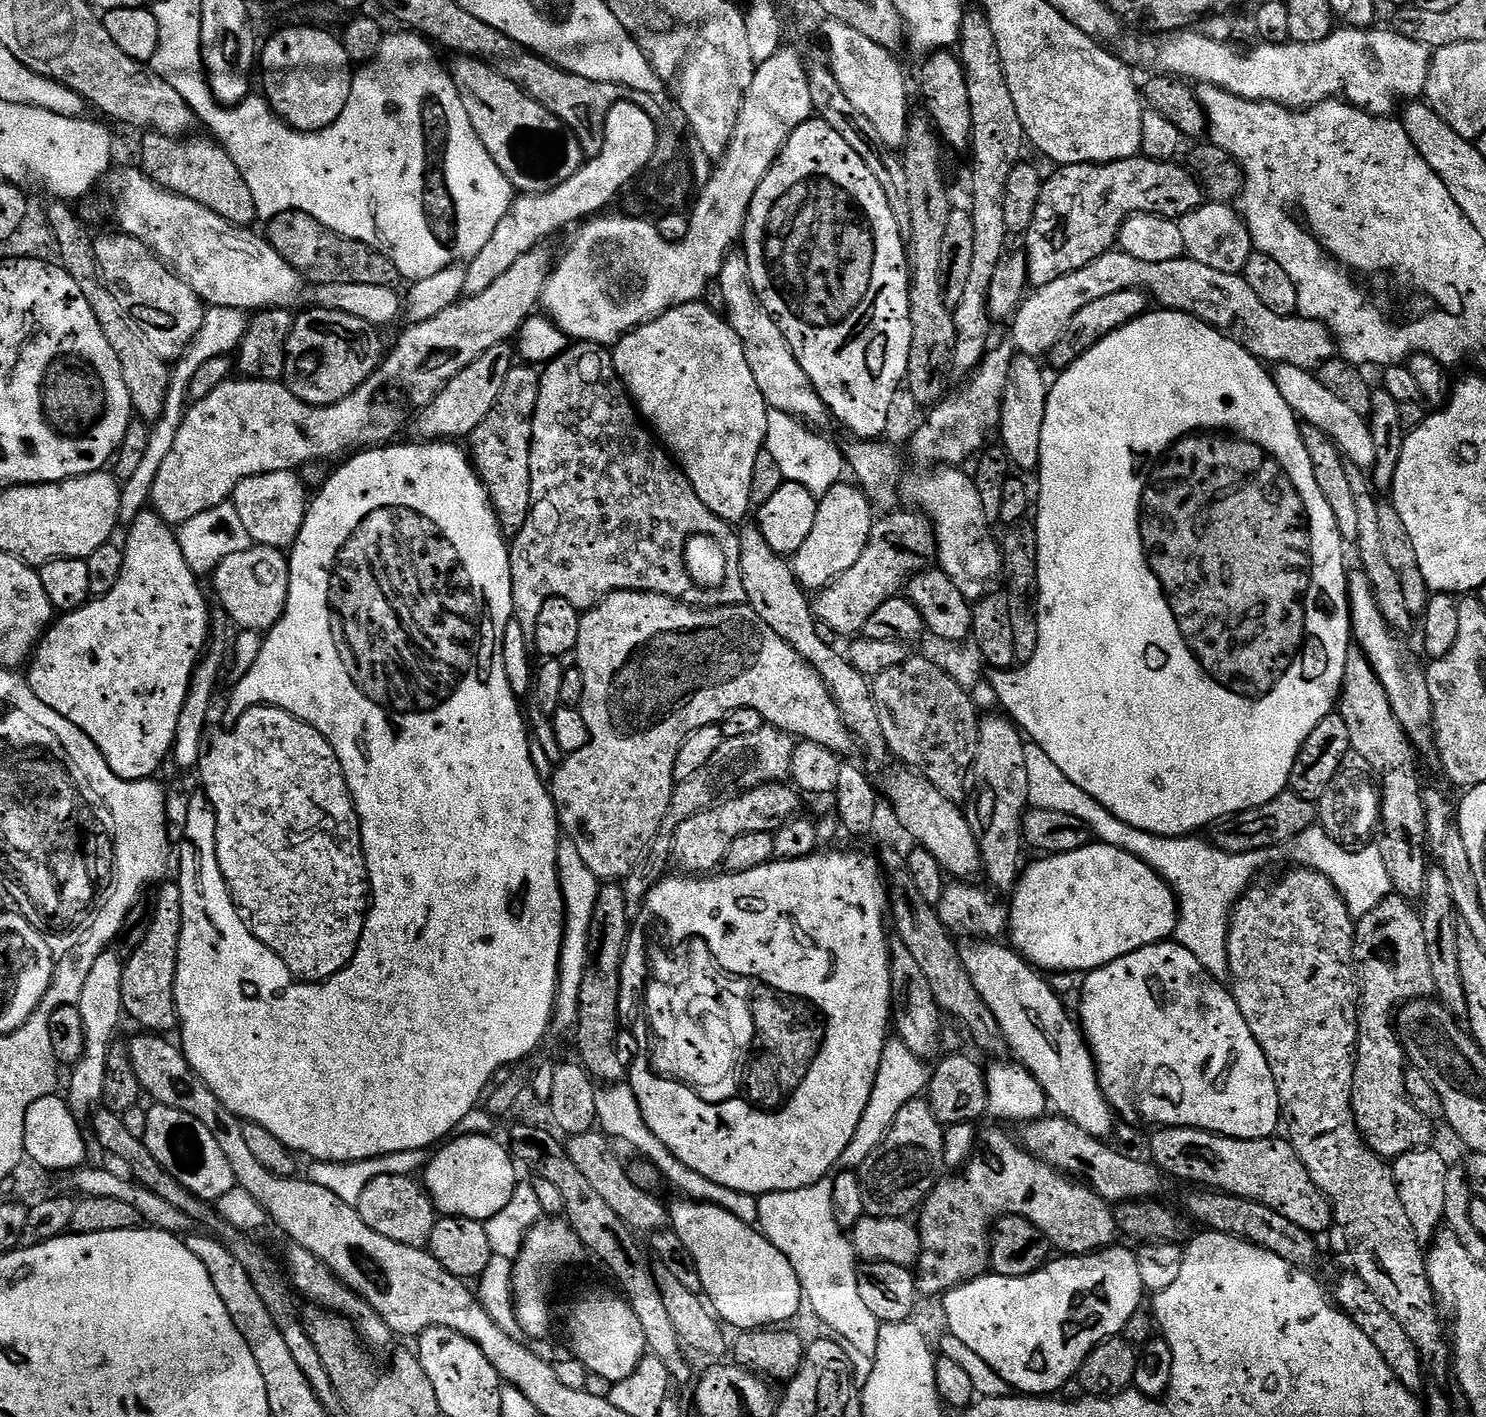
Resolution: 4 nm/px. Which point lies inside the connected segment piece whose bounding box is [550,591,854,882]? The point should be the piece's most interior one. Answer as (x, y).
(654, 669)

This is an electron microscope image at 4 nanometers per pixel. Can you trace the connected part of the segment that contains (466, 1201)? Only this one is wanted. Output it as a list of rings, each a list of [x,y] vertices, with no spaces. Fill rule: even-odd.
[[[459,1136],[441,1143],[431,1153],[432,1161],[424,1168],[422,1187],[437,1213],[486,1222],[510,1202],[510,1194],[514,1194],[518,1183],[517,1165],[511,1151],[490,1137]]]

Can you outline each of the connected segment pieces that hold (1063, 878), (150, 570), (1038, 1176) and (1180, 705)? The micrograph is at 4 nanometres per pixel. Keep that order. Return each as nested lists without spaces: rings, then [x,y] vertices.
[[[1089,842],[1070,853],[1058,853],[1056,855],[1041,855],[1028,869],[1026,867],[1019,873],[1012,892],[1012,904],[1007,905],[1008,927],[1007,939],[1011,947],[1015,948],[1033,968],[1048,972],[1080,972],[1087,974],[1096,968],[1106,966],[1134,950],[1142,950],[1151,944],[1159,944],[1167,941],[1176,929],[1178,909],[1176,907],[1176,895],[1171,886],[1157,874],[1157,872],[1145,862],[1134,858],[1134,854],[1126,854],[1126,850],[1118,850],[1118,846],[1106,846],[1099,842]]]
[[[145,510],[140,512],[138,518],[134,518],[131,524],[127,525],[126,532],[128,532],[128,541],[123,541],[122,544],[124,569],[118,582],[114,582],[114,590],[110,590],[104,596],[89,599],[88,603],[83,604],[81,608],[63,613],[49,627],[39,644],[36,645],[36,651],[30,657],[30,663],[26,668],[26,679],[28,685],[34,690],[34,694],[38,694],[38,698],[42,698],[42,702],[46,702],[46,706],[50,706],[50,710],[58,710],[58,714],[62,714],[62,718],[70,718],[70,722],[74,722],[74,726],[78,726],[78,730],[82,730],[94,742],[94,746],[98,746],[98,750],[102,750],[102,758],[106,758],[106,762],[110,766],[110,770],[114,770],[114,774],[118,774],[123,780],[147,780],[157,775],[155,772],[159,770],[160,762],[169,757],[178,730],[178,714],[181,713],[188,687],[192,681],[192,671],[196,668],[209,643],[210,607],[208,608],[208,600],[204,597],[203,590],[200,589],[199,582],[201,581],[192,572],[190,566],[187,565],[186,558],[183,557],[173,525],[167,524],[155,510]]]
[[[1000,1128],[979,1133],[974,1151],[955,1174],[937,1179],[932,1191],[918,1209],[920,1258],[914,1265],[916,1287],[921,1293],[939,1297],[967,1280],[985,1275],[990,1268],[990,1229],[1002,1216],[1024,1216],[1050,1241],[1053,1249],[1064,1254],[1087,1254],[1107,1248],[1118,1236],[1116,1218],[1110,1204],[1087,1183],[1077,1182],[1046,1161],[1032,1155],[1017,1141],[1012,1141]]]
[[[1149,310],[1143,316],[1124,324],[1110,333],[1106,338],[1097,340],[1087,348],[1072,365],[1063,369],[1060,376],[1051,385],[1046,402],[1046,418],[1042,422],[1042,446],[1040,447],[1040,501],[1035,501],[1034,527],[1036,529],[1036,575],[1034,592],[1036,604],[1034,611],[1038,622],[1038,646],[1029,660],[1011,668],[988,668],[984,674],[985,683],[992,691],[1000,695],[1005,704],[1003,711],[1012,723],[1031,743],[1042,746],[1046,754],[1050,754],[1050,762],[1074,782],[1074,786],[1082,786],[1090,798],[1102,802],[1114,818],[1122,818],[1130,826],[1138,826],[1138,830],[1146,830],[1159,836],[1190,836],[1207,829],[1208,825],[1224,815],[1236,815],[1262,806],[1270,802],[1288,788],[1288,779],[1294,770],[1294,758],[1298,758],[1298,750],[1302,750],[1302,742],[1310,738],[1310,730],[1322,722],[1322,718],[1333,715],[1340,698],[1340,688],[1344,685],[1346,658],[1350,651],[1352,634],[1352,613],[1348,611],[1348,575],[1344,568],[1344,547],[1346,541],[1334,522],[1334,510],[1326,502],[1318,480],[1314,478],[1314,468],[1310,462],[1310,454],[1304,445],[1302,424],[1296,413],[1282,398],[1273,380],[1273,375],[1261,361],[1251,356],[1237,340],[1232,339],[1227,331],[1211,328],[1207,322],[1200,320],[1191,312],[1167,310]]]

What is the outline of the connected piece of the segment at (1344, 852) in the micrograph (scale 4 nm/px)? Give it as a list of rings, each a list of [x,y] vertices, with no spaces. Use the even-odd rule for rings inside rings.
[[[1319,826],[1308,828],[1294,840],[1296,856],[1301,865],[1312,869],[1313,872],[1321,872],[1328,878],[1344,898],[1344,904],[1349,910],[1355,910],[1363,914],[1374,910],[1378,902],[1382,902],[1386,895],[1385,889],[1380,889],[1380,884],[1374,877],[1368,876],[1373,872],[1378,878],[1386,877],[1386,866],[1382,862],[1382,854],[1379,847],[1365,846],[1359,851],[1343,848],[1338,842],[1334,842],[1324,829]]]

